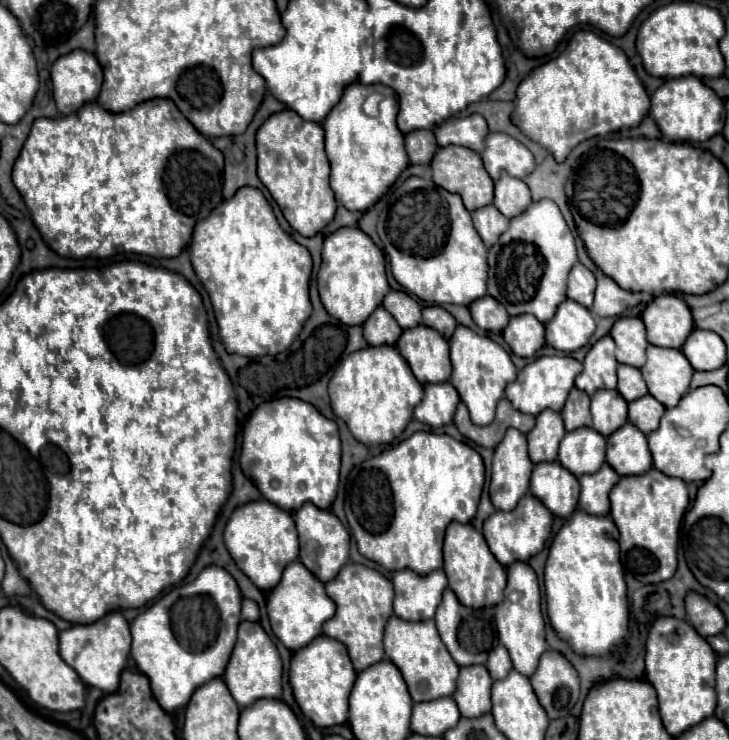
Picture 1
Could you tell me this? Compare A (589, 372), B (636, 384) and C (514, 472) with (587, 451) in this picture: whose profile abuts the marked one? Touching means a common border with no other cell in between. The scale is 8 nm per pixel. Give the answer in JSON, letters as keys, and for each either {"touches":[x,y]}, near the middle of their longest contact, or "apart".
{"A":"apart","B":"apart","C":"apart"}

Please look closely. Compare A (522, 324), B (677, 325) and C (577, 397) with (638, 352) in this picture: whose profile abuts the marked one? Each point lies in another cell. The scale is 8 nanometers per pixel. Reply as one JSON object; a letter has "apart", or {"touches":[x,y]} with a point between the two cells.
{"A":"apart","B":{"touches":[645,329]},"C":"apart"}

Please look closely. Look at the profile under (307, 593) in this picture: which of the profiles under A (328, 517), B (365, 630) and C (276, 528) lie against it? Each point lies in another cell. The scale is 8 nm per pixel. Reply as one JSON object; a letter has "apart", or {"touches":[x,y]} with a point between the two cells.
{"A":{"touches":[310,571]},"B":{"touches":[334,604]},"C":{"touches":[282,573]}}

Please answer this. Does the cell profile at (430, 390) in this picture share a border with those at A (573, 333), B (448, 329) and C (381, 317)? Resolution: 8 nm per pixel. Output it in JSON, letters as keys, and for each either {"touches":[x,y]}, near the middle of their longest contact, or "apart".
{"A":"apart","B":"apart","C":"apart"}

